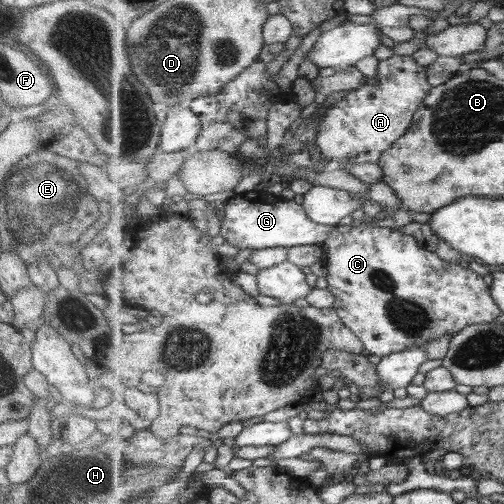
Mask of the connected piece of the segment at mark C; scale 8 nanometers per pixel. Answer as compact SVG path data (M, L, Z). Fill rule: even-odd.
M354 223L336 226L323 246L329 272L324 283L337 296L336 310L365 342L368 354L384 358L502 316L502 307L484 276L422 248L412 235Z

